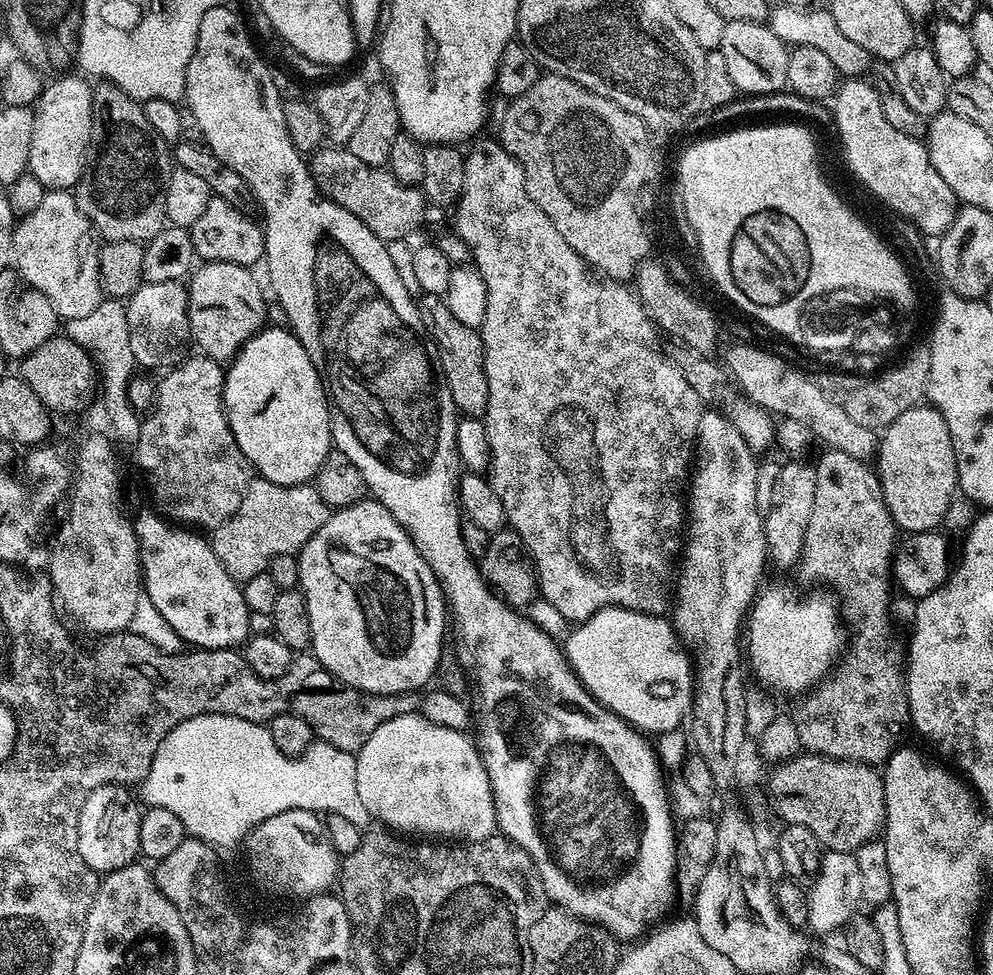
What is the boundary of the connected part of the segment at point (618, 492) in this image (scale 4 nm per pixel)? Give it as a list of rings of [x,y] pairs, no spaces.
[[[499,139],[479,140],[475,141],[477,144],[472,149],[467,149],[464,157],[465,184],[454,203],[454,231],[459,243],[465,244],[472,251],[476,259],[474,267],[485,280],[488,291],[484,320],[478,329],[484,347],[486,385],[489,386],[489,400],[482,415],[492,455],[486,473],[488,481],[494,486],[494,494],[502,498],[508,524],[522,538],[536,570],[539,595],[554,606],[566,621],[589,620],[603,608],[625,608],[651,616],[667,613],[674,596],[674,573],[686,536],[686,481],[694,460],[702,401],[694,387],[687,382],[686,374],[677,361],[672,356],[670,358],[655,352],[644,341],[658,336],[648,312],[642,310],[632,296],[625,292],[622,282],[595,280],[587,272],[590,268],[587,261],[576,253],[566,238],[562,238],[562,234],[558,234],[558,230],[554,230],[554,222],[550,222],[550,218],[546,218],[546,214],[542,214],[542,210],[530,198],[522,166],[505,150]]]

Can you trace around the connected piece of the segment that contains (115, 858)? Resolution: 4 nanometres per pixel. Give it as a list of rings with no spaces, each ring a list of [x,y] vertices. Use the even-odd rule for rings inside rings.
[[[107,784],[90,794],[82,806],[78,822],[78,850],[86,862],[98,874],[107,874],[124,868],[137,859],[140,851],[138,830],[140,829],[141,805],[127,787]]]

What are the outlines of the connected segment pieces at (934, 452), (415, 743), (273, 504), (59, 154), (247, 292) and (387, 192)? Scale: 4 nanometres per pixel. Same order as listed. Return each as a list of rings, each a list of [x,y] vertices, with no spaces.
[[[921,405],[898,414],[898,418],[894,418],[894,422],[883,429],[874,453],[874,471],[880,477],[880,489],[890,510],[890,518],[894,518],[897,529],[904,534],[939,529],[939,524],[943,522],[944,515],[952,504],[952,495],[957,495],[958,492],[954,446],[946,418],[934,406],[926,408]]]
[[[423,714],[390,718],[390,722],[382,722],[382,726],[378,726],[378,730],[366,738],[360,751],[355,753],[355,758],[358,794],[373,821],[381,820],[384,823],[381,825],[400,834],[421,832],[424,835],[421,837],[443,838],[448,842],[486,840],[497,831],[492,787],[488,785],[480,749],[471,735],[436,725]]]
[[[253,478],[246,494],[242,498],[242,506],[231,516],[225,524],[219,524],[211,533],[210,543],[214,554],[218,554],[218,562],[238,582],[252,580],[256,575],[267,573],[268,563],[278,554],[296,554],[304,547],[318,530],[327,522],[330,509],[326,502],[322,502],[322,494],[311,483],[279,484],[263,478]]]
[[[75,75],[60,76],[53,84],[45,83],[32,108],[34,134],[30,134],[28,171],[34,174],[34,178],[38,178],[38,182],[42,182],[46,190],[75,189],[80,175],[84,173],[84,160],[88,156],[88,143],[92,137],[92,89],[83,75]]]
[[[234,262],[201,263],[187,277],[188,321],[192,340],[201,353],[212,360],[228,362],[250,337],[265,327],[268,304],[251,267]]]
[[[347,147],[317,148],[310,156],[310,171],[321,193],[370,226],[379,240],[400,240],[410,235],[424,220],[426,199],[419,187],[402,183],[387,167],[375,168],[362,162],[362,158],[354,158]]]

